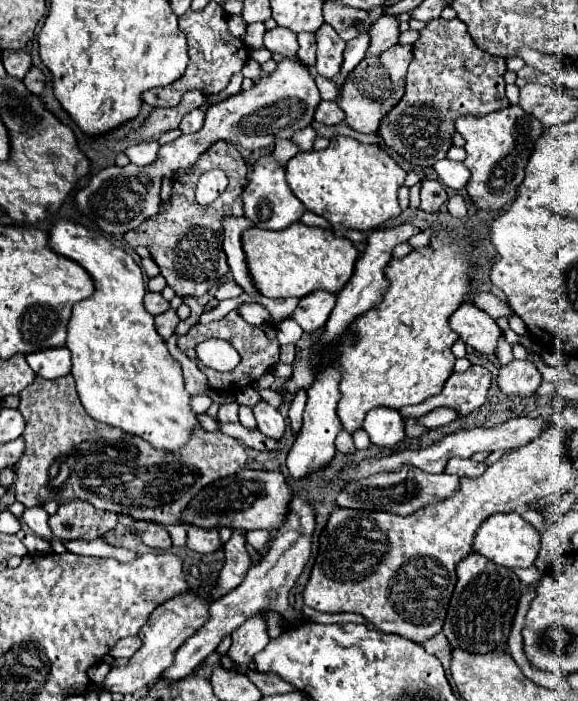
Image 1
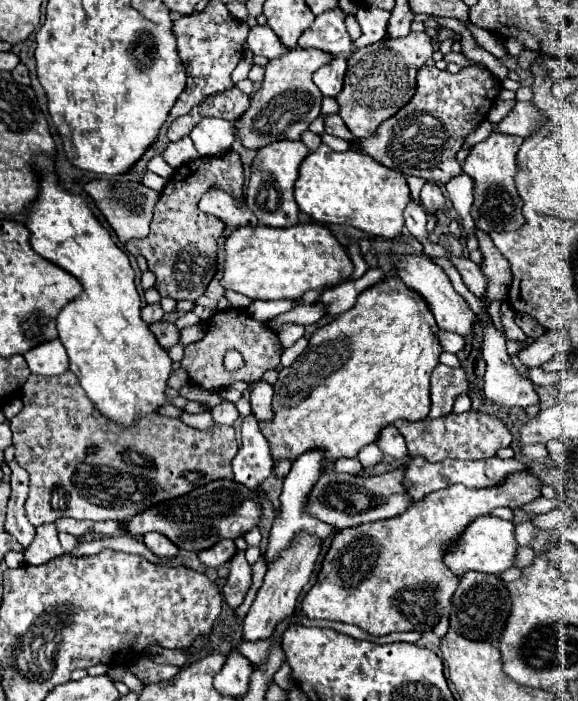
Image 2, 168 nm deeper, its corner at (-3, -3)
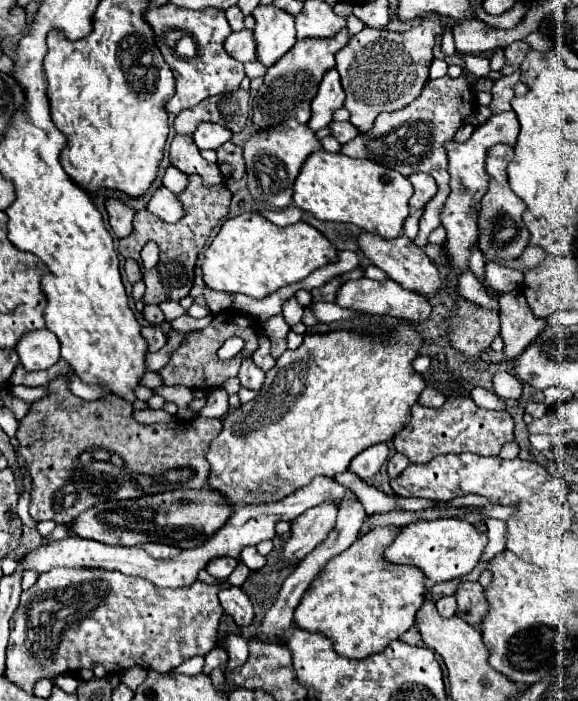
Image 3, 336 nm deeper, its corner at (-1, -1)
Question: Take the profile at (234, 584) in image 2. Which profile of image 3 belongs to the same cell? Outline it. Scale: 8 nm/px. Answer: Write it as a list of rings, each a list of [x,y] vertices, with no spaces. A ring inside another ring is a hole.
[[[230,586],[224,592],[220,592],[218,596],[220,596],[220,604],[222,604],[224,612],[230,614],[236,624],[246,626],[252,622],[252,618],[254,618],[252,602],[248,600],[242,586]]]

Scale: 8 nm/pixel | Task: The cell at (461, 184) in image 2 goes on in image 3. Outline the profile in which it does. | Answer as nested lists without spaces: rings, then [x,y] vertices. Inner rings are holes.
[[[474,244],[472,248],[470,248],[470,270],[476,274],[476,278],[482,282],[482,272],[484,272],[484,256],[482,256],[482,250],[478,248],[478,244]]]

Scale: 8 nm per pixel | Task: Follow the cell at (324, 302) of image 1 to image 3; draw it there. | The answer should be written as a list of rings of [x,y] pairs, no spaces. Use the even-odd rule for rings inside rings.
[[[358,278],[358,280],[348,280],[344,282],[338,292],[334,304],[358,312],[368,312],[368,314],[380,314],[380,316],[394,316],[394,318],[406,318],[412,322],[424,322],[430,318],[430,302],[422,298],[420,294],[404,290],[400,284],[394,280],[370,280],[370,278]]]

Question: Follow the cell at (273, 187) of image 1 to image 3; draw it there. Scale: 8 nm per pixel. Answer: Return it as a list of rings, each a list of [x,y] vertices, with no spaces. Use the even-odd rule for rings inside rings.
[[[294,120],[282,122],[274,130],[256,132],[244,146],[244,160],[246,160],[246,186],[254,200],[260,200],[264,208],[286,208],[292,202],[292,186],[300,172],[302,162],[322,144],[314,136],[308,126],[302,126]]]

